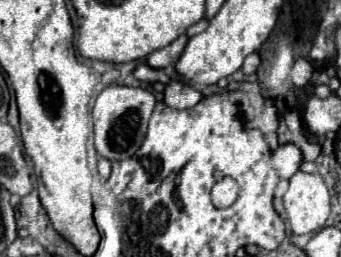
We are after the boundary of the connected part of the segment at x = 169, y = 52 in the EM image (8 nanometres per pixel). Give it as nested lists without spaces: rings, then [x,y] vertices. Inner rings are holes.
[[[188,36],[176,38],[176,40],[174,40],[172,44],[168,44],[166,48],[160,48],[160,50],[152,52],[152,54],[146,58],[146,64],[148,64],[150,68],[160,68],[160,70],[174,66],[176,60],[178,60],[180,54],[182,54],[186,42],[188,42]]]

